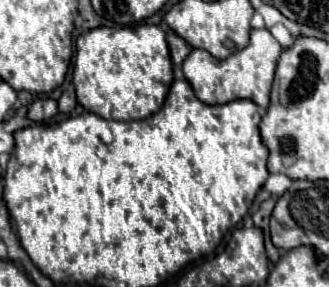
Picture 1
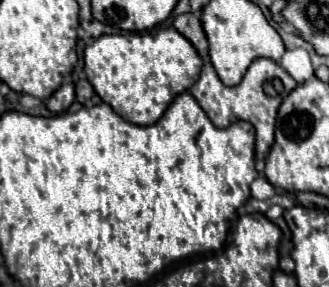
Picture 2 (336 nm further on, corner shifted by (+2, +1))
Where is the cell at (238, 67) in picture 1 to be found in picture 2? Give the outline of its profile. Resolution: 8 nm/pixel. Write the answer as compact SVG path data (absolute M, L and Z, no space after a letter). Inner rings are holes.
M256 58L250 68L246 70L244 78L240 84L236 86L226 86L220 82L214 66L210 62L204 64L202 72L200 72L200 78L192 84L190 88L190 94L196 98L196 102L200 104L200 108L206 112L206 116L212 120L214 126L218 128L226 128L230 126L232 122L236 120L246 120L250 122L254 128L256 128L256 156L258 158L264 158L268 148L272 146L274 142L274 124L276 124L276 112L278 112L278 106L282 102L282 98L296 86L296 80L284 72L272 58ZM278 78L282 82L282 92L270 96L266 86L272 84L272 80Z

